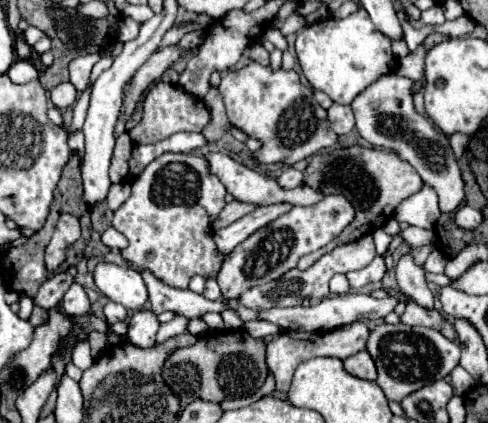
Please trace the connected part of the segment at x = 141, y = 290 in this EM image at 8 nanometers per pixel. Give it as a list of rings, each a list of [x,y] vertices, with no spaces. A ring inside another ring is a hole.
[[[100,262],[94,272],[94,282],[102,294],[128,310],[140,310],[148,302],[148,288],[142,276],[128,266]]]

